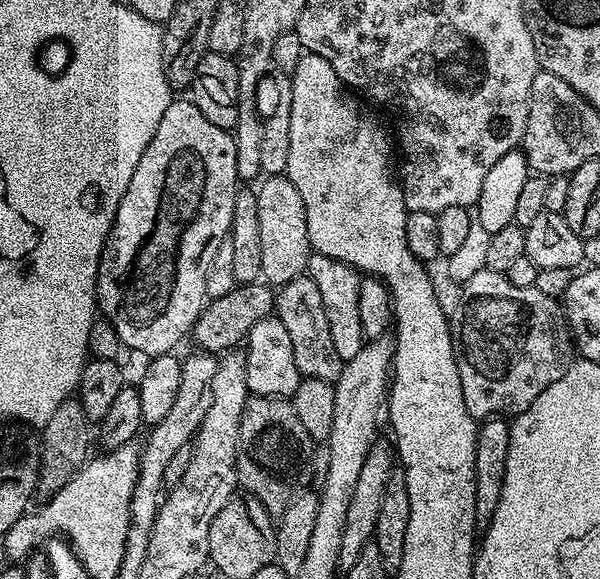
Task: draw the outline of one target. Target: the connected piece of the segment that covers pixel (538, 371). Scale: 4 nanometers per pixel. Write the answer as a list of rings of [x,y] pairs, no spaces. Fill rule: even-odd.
[[[486,269],[475,273],[460,289],[461,296],[453,311],[451,307],[449,332],[453,338],[459,381],[463,385],[463,401],[467,401],[467,413],[478,421],[521,415],[527,405],[531,405],[547,385],[559,381],[575,361],[573,332],[569,330],[569,320],[562,304],[541,293],[537,287],[511,285],[504,274]]]

